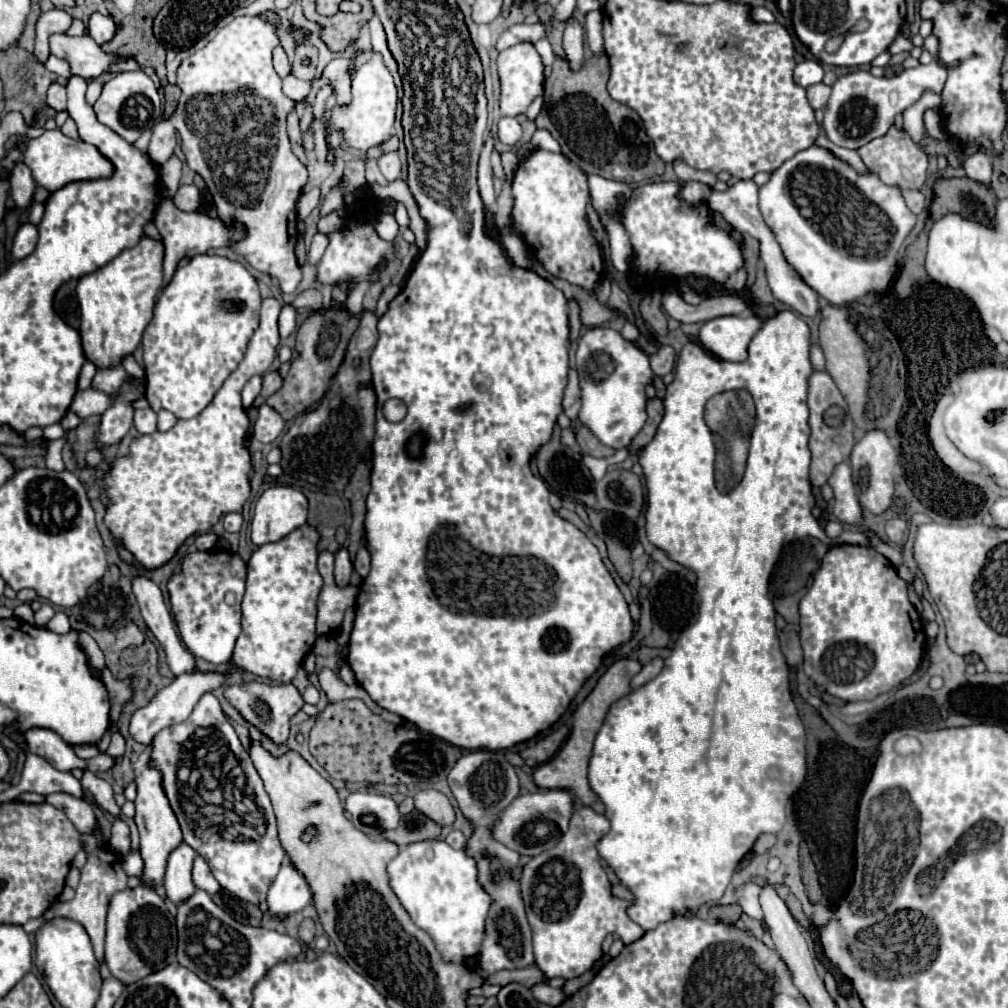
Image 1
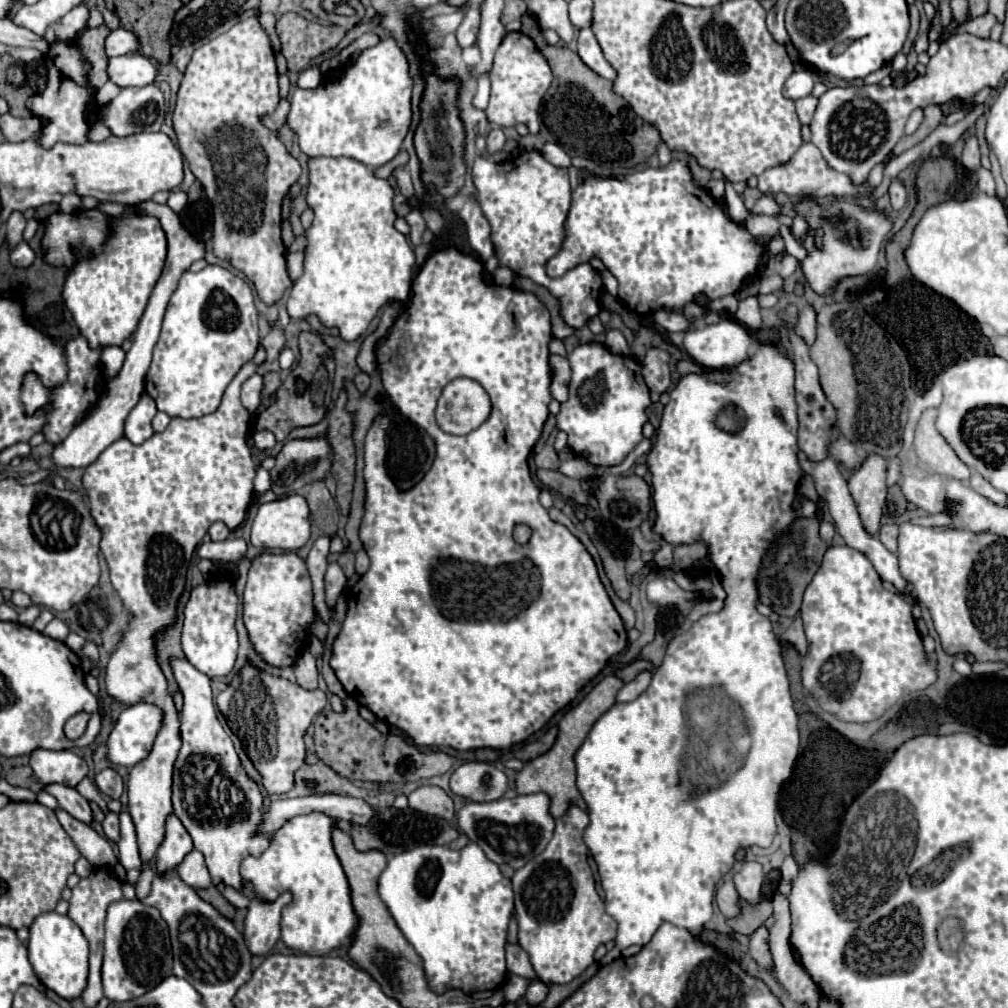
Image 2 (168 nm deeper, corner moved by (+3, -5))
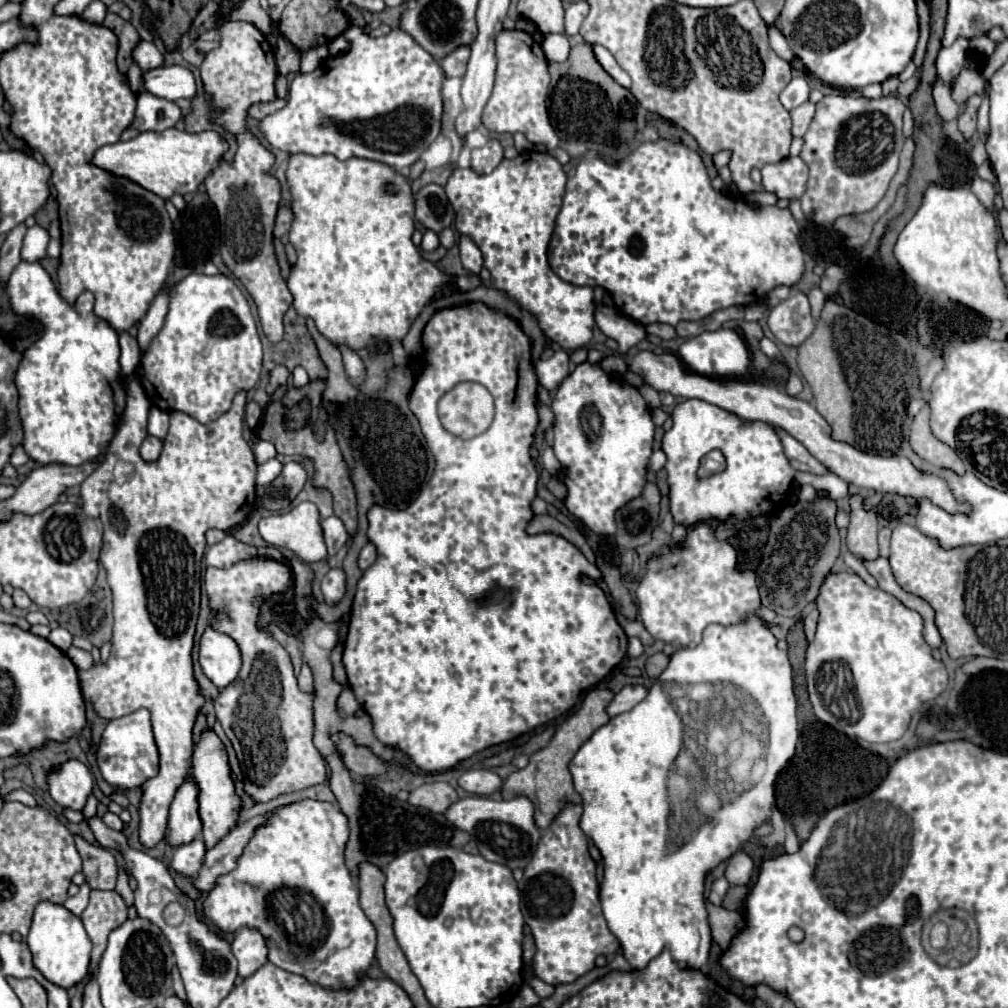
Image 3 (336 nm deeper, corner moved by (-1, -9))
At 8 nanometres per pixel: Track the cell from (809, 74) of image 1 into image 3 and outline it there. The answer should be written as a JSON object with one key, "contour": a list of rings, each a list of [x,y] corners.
{"contour":[[[795,77],[795,79],[783,89],[783,93],[779,95],[779,101],[781,101],[781,105],[783,105],[787,111],[791,111],[791,109],[799,107],[801,103],[805,103],[805,101],[809,99],[809,93],[811,93],[811,89],[809,89],[807,81],[805,81],[803,77]]]}

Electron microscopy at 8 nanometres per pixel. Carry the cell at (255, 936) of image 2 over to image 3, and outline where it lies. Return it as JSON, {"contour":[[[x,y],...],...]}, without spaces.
{"contour":[[[241,929],[231,943],[231,951],[237,959],[237,975],[243,979],[267,963],[267,945],[257,929]]]}

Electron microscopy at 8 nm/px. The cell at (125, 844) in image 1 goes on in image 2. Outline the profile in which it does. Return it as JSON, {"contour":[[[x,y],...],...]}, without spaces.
{"contour":[[[109,813],[103,821],[103,831],[105,831],[105,837],[111,839],[111,841],[119,841],[121,839],[121,833],[119,833],[119,817],[117,813]]]}

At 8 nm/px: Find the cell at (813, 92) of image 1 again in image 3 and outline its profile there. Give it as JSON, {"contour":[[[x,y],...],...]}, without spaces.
{"contour":[[[805,101],[803,105],[795,107],[789,111],[791,113],[791,121],[793,121],[793,127],[791,127],[791,135],[793,137],[803,137],[805,131],[809,129],[811,121],[813,121],[813,115],[815,115],[815,105]]]}

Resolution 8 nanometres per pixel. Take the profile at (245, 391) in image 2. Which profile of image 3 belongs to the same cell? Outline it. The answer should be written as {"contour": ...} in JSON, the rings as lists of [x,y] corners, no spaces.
{"contour":[[[247,403],[247,407],[245,407],[245,423],[247,423],[247,427],[255,429],[259,425],[259,419],[261,419],[261,409],[255,403]]]}

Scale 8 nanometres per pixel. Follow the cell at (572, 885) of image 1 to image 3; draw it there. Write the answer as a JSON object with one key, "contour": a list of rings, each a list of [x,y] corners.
{"contour":[[[567,803],[559,817],[545,829],[535,857],[525,867],[519,883],[521,911],[535,937],[537,953],[533,971],[549,985],[573,983],[595,967],[597,955],[619,951],[619,939],[609,931],[599,905],[599,883],[595,861],[587,849],[587,837],[579,827],[581,805]]]}

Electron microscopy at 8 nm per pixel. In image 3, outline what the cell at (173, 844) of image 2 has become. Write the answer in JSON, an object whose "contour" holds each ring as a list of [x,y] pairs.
{"contour":[[[185,775],[183,785],[179,785],[175,799],[169,811],[169,843],[183,845],[201,835],[199,821],[199,803],[197,803],[199,787],[191,781],[191,775]]]}

